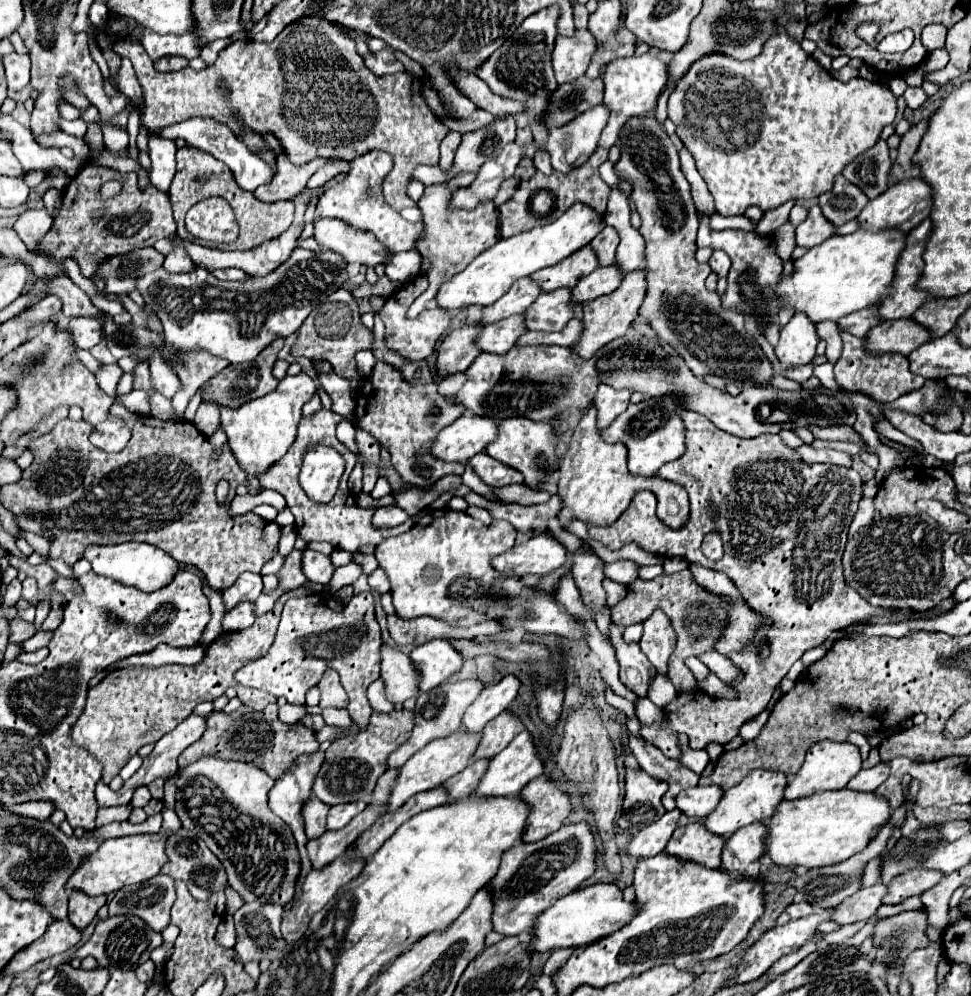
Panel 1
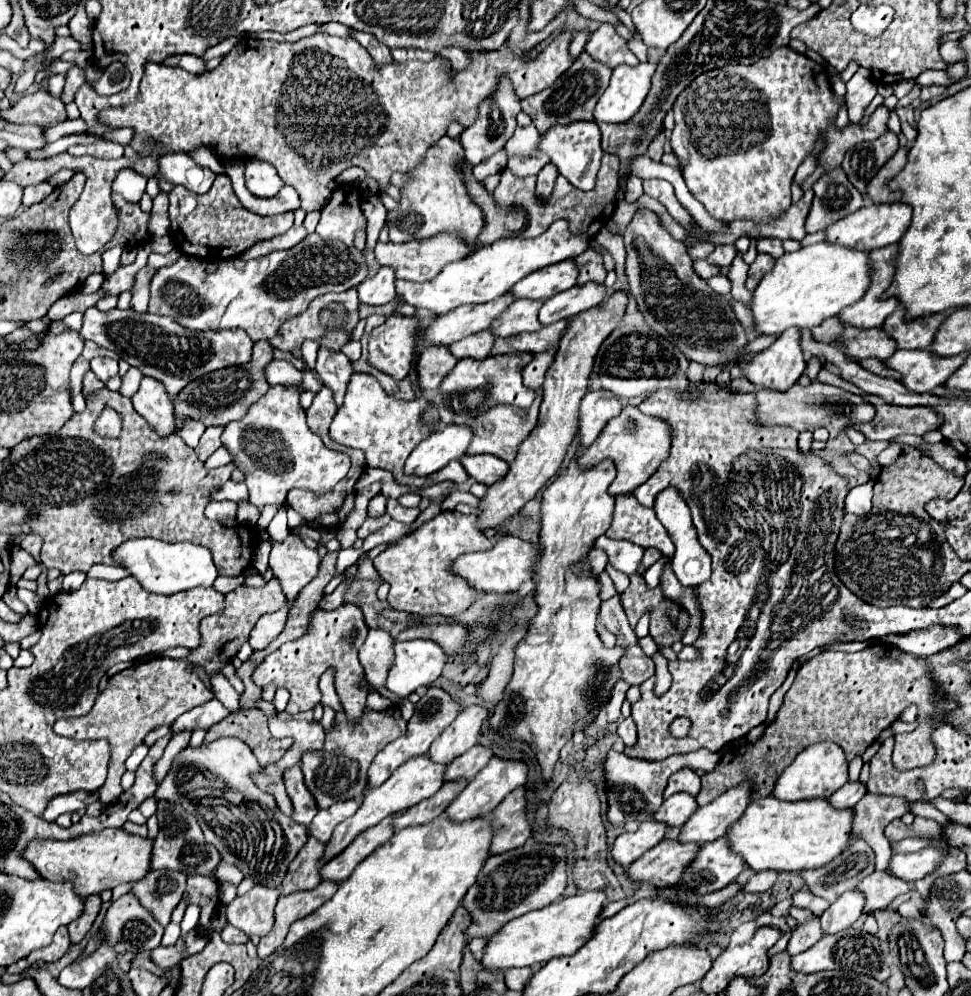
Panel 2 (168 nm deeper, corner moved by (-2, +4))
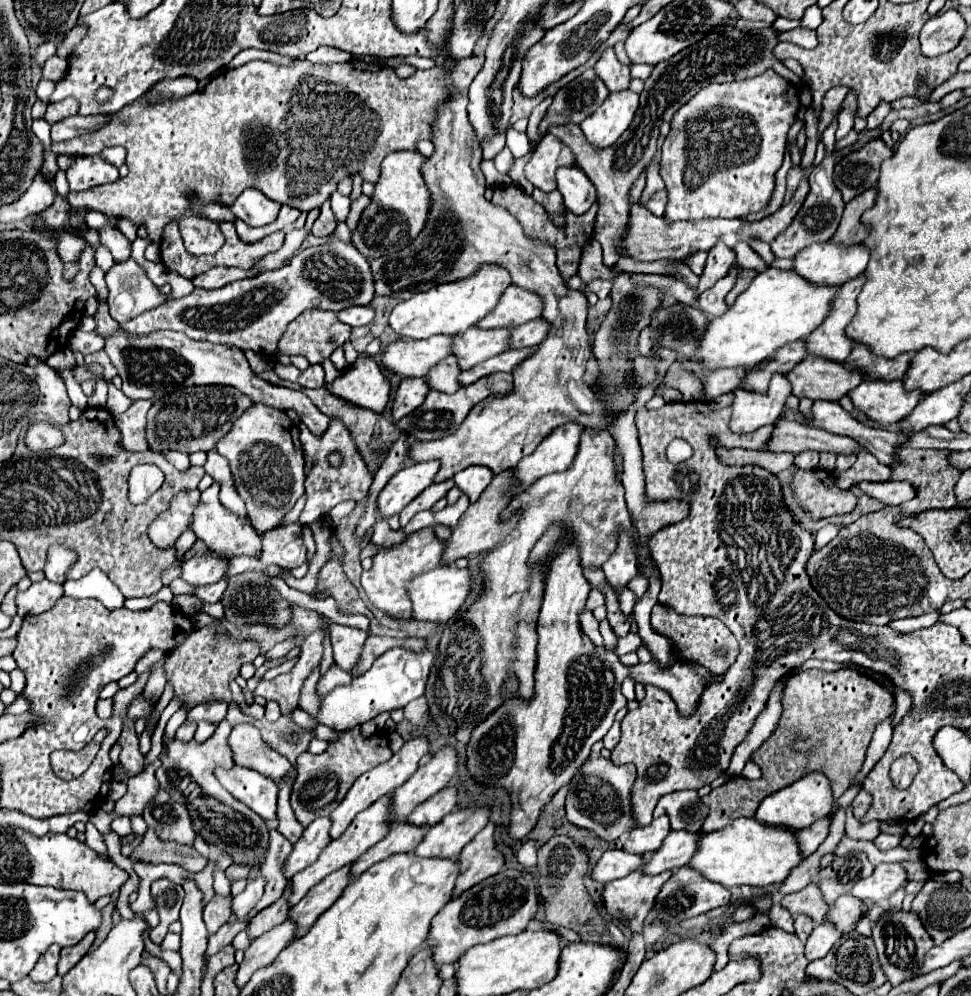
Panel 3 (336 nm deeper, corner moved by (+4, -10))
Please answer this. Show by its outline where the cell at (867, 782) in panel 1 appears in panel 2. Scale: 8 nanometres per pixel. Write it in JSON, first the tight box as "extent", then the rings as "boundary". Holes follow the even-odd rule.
{"extent":[828,782,866,810],"boundary":[[[854,782],[854,784],[844,784],[840,790],[836,790],[830,798],[828,798],[828,802],[838,810],[838,808],[852,808],[852,806],[856,806],[856,802],[864,796],[864,792],[866,792],[866,786],[864,784],[860,784],[860,782]]]}

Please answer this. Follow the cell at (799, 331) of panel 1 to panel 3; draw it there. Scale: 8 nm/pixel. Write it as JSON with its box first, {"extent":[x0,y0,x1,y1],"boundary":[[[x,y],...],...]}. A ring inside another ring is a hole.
{"extent":[730,374,790,434],"boundary":[[[774,374],[766,392],[744,388],[734,390],[736,398],[732,402],[730,428],[734,428],[734,432],[746,434],[760,426],[776,424],[790,394],[790,382],[786,380],[786,374]]]}

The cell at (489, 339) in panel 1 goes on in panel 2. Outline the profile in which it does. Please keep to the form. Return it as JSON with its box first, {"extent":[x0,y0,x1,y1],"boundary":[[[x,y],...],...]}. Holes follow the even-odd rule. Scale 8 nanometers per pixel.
{"extent":[450,330,494,360],"boundary":[[[482,330],[480,334],[472,334],[466,336],[458,342],[454,342],[450,346],[450,352],[456,360],[464,360],[464,358],[472,358],[472,360],[484,360],[494,344],[494,336],[488,330]]]}

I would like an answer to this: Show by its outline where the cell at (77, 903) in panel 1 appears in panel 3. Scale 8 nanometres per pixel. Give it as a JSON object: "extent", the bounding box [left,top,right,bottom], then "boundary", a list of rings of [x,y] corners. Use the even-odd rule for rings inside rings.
{"extent":[58,932,96,976],"boundary":[[[88,932],[78,944],[68,946],[68,948],[62,948],[62,952],[60,952],[60,962],[58,962],[58,974],[60,974],[60,976],[64,976],[70,968],[74,968],[74,966],[84,958],[84,954],[88,952],[94,936],[96,936],[96,932]]]}

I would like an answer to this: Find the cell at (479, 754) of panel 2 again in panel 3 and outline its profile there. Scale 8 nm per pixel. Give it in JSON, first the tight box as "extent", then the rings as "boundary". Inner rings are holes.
{"extent":[408,786,458,824],"boundary":[[[446,786],[442,788],[438,794],[434,794],[430,800],[422,802],[412,816],[408,818],[408,822],[412,824],[436,824],[438,820],[442,820],[442,816],[450,814],[458,804],[458,786]]]}

